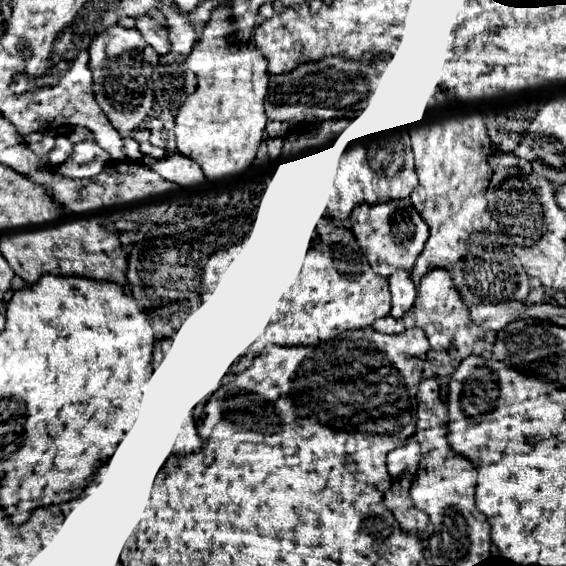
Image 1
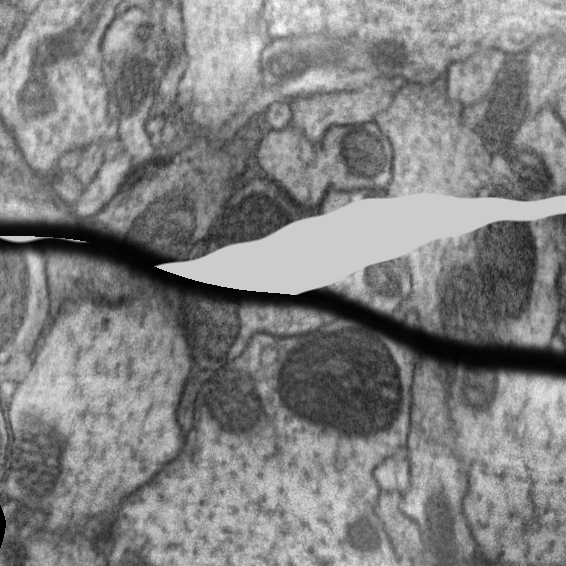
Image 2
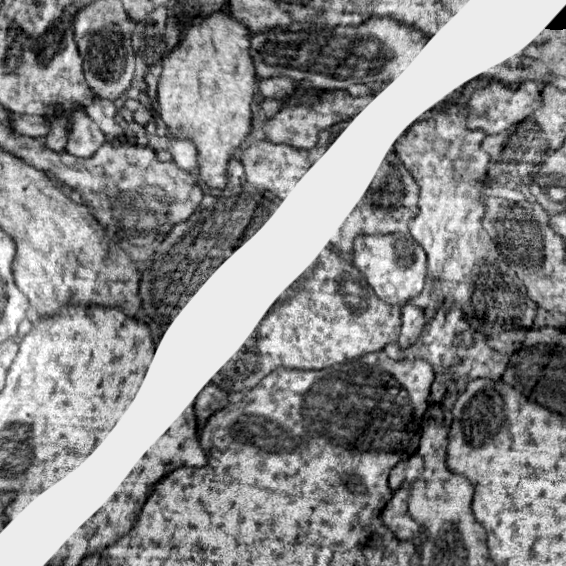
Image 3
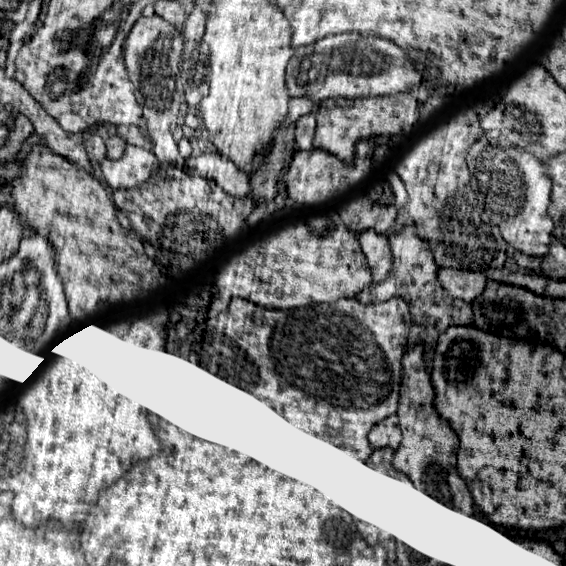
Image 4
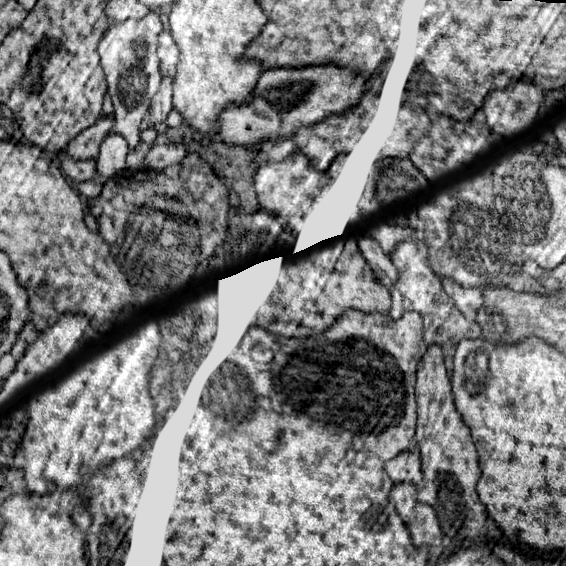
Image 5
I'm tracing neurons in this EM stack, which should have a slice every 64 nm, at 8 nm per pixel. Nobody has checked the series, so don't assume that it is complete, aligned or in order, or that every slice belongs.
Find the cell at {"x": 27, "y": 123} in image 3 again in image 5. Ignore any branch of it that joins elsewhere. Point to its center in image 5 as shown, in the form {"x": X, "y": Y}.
{"x": 78, "y": 171}

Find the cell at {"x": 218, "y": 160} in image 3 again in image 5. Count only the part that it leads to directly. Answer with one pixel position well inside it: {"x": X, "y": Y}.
{"x": 214, "y": 17}

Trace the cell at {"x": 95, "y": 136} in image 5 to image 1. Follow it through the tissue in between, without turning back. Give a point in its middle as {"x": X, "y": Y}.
{"x": 63, "y": 149}

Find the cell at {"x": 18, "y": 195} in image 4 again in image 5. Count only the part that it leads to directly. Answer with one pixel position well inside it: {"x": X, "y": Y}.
{"x": 16, "y": 197}

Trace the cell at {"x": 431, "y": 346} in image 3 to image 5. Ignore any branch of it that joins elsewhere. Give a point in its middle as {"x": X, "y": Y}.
{"x": 418, "y": 288}

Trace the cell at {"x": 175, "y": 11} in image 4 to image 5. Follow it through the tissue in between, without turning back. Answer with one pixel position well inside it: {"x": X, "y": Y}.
{"x": 118, "y": 9}

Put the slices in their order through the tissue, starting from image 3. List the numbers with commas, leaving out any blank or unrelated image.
3, 1, 4, 2, 5

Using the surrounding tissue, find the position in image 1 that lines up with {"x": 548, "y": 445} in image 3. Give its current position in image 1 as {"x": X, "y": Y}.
{"x": 546, "y": 430}

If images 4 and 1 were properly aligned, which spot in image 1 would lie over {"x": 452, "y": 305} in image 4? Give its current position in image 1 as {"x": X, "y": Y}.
{"x": 473, "y": 333}

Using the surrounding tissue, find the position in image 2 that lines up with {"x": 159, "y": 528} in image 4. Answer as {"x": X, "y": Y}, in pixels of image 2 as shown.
{"x": 178, "y": 526}

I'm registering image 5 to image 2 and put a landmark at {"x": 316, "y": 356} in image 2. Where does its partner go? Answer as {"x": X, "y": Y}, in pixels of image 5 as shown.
{"x": 322, "y": 364}

